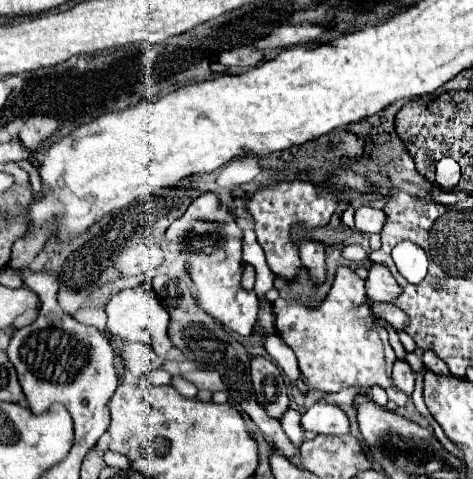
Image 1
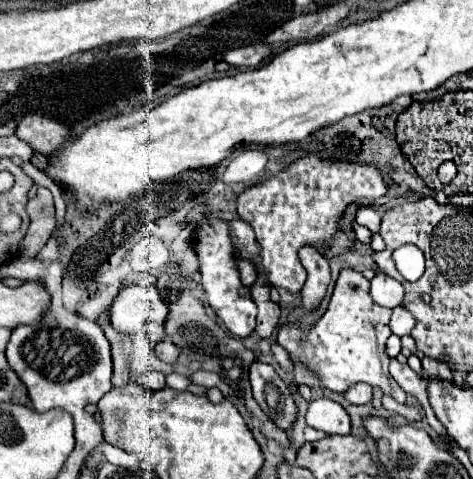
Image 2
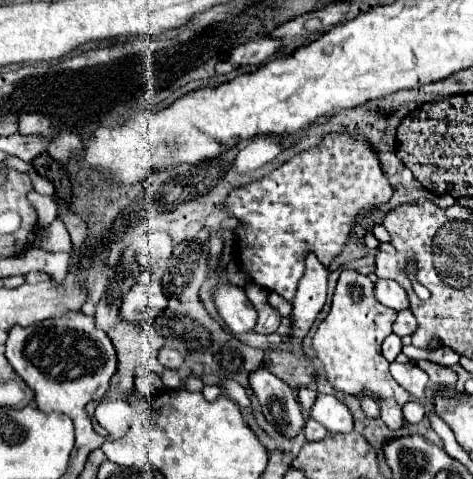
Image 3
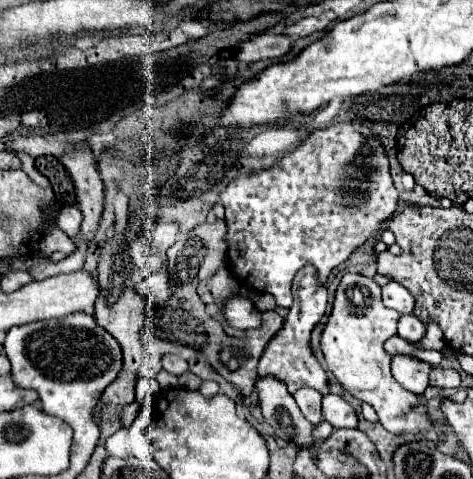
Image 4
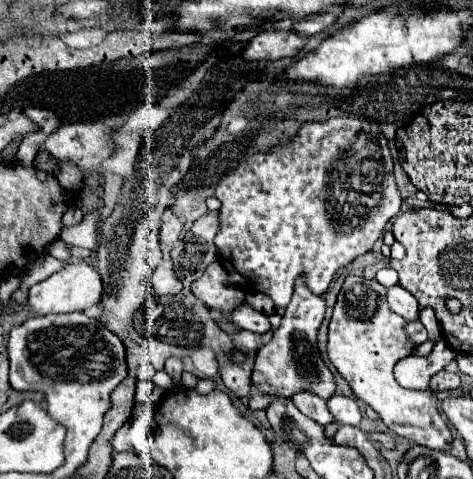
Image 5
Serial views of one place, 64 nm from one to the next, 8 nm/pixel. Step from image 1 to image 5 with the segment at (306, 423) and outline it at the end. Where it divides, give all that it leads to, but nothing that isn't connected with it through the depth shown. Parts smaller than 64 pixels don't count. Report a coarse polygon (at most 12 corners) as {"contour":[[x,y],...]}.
{"contour":[[334,394],[326,406],[338,424],[360,424],[356,400]]}

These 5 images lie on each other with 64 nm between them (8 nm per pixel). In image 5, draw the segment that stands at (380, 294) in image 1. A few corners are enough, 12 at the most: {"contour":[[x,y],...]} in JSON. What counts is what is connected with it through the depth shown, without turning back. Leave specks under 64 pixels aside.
{"contour":[[400,284],[388,288],[388,306],[404,320],[418,318],[418,300]]}

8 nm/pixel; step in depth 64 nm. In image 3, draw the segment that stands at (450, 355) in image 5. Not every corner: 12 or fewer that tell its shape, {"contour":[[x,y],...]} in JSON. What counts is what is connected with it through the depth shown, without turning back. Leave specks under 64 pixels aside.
{"contour":[[390,364],[392,378],[416,400],[426,398],[428,374],[412,364]]}

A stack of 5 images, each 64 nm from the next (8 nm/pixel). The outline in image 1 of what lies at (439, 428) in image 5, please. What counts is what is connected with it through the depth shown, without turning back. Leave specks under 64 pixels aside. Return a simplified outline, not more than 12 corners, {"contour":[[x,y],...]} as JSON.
{"contour":[[362,278],[318,306],[278,298],[276,334],[322,392],[378,384],[398,406]]}

